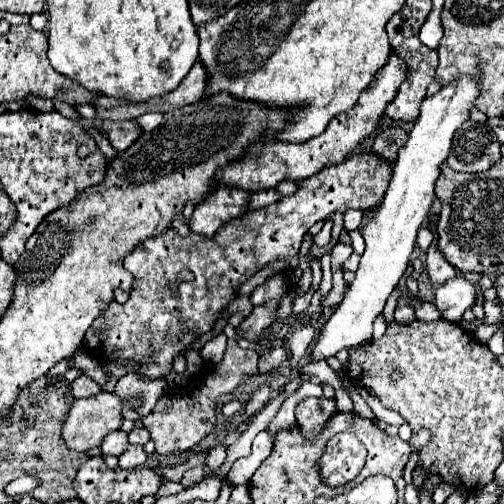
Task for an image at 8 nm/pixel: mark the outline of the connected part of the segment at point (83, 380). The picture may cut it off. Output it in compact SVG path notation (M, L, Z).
M78 376L74 382L72 382L72 394L74 398L88 398L88 396L94 396L102 392L102 386L94 380L90 380L90 376Z

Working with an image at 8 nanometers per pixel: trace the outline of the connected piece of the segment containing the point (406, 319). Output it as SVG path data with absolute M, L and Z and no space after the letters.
M410 305L398 306L394 318L400 324L409 324L415 319L414 310Z

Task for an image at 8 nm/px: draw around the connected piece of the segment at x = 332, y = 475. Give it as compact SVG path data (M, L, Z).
M340 432L326 444L318 472L326 486L344 486L362 470L364 460L366 448L362 448L362 442L350 432Z

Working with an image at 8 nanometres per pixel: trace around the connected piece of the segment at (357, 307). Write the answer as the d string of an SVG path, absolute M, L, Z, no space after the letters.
M480 72L476 76L460 76L452 84L444 84L434 96L424 98L420 104L420 116L394 162L394 174L384 202L374 208L372 218L362 228L366 250L360 258L356 278L350 284L344 300L336 306L334 314L320 330L320 338L312 350L314 360L330 358L342 348L354 348L370 342L372 322L382 312L390 292L398 286L402 274L406 272L416 244L416 232L430 214L430 206L434 202L434 182L440 176L440 166L448 158L454 132L470 118L470 110L474 108L478 94Z

